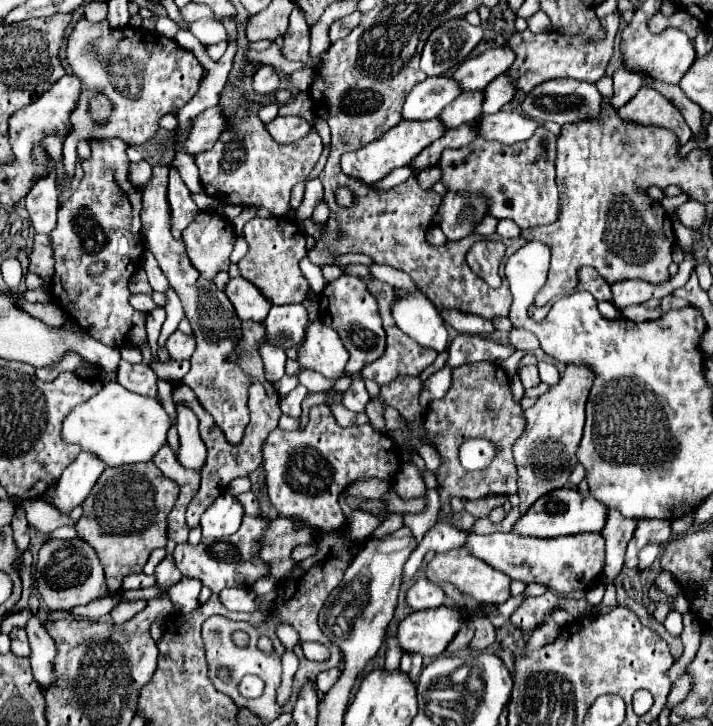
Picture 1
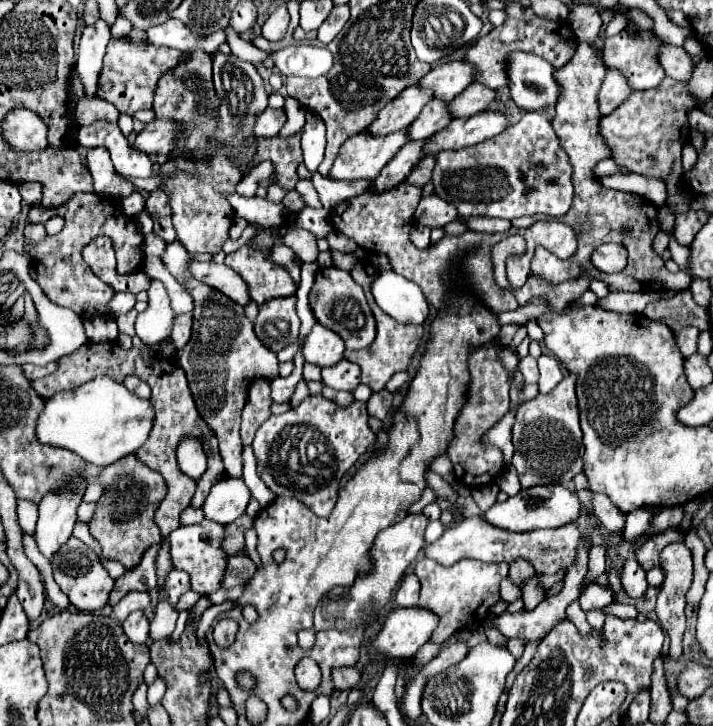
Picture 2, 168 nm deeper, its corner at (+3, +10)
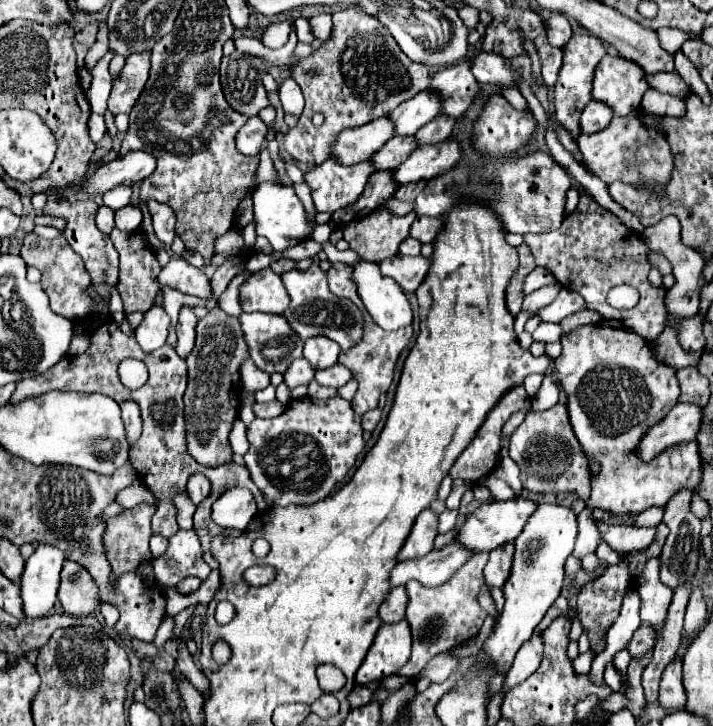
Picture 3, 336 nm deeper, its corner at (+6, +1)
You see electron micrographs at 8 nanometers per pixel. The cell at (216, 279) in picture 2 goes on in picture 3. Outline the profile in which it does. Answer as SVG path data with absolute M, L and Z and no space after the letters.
M170 259L170 263L162 267L158 273L158 285L176 289L186 295L196 295L202 299L212 297L208 277L200 269L188 265L184 259Z

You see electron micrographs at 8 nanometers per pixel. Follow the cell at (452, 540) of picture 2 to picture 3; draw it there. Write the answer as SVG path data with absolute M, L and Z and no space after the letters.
M448 543L442 551L430 551L428 555L418 557L418 559L400 561L390 573L390 585L392 587L400 587L400 585L406 585L406 581L414 579L414 581L418 581L424 587L438 587L438 585L446 583L450 579L450 575L454 575L460 569L460 563L466 563L470 557L472 557L472 553L462 549L458 543Z

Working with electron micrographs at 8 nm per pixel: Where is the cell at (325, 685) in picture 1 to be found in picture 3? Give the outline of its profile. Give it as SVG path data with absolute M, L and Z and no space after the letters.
M354 687L352 689L352 695L348 695L348 701L350 701L350 705L356 709L356 707L364 707L364 705L368 705L370 701L372 701L372 691L370 691L370 687Z

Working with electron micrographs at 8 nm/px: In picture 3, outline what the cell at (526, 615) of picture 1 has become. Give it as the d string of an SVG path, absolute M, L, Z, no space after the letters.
M504 543L490 551L490 559L484 567L484 579L490 587L502 587L504 579L508 579L508 567L512 563L514 543Z

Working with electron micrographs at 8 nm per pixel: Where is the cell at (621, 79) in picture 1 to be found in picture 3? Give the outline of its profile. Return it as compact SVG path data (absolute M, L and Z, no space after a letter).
M590 101L582 115L580 115L580 131L584 135L592 135L592 133L598 133L602 131L604 127L608 127L612 119L612 113L608 111L608 107L604 107L602 103L596 103L596 101Z

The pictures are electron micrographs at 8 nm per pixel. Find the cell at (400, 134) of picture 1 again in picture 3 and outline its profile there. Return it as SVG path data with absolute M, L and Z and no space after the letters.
M332 159L304 173L304 181L312 191L316 213L334 213L352 205L360 197L372 173L374 171L368 167L368 161L352 167L340 167L338 163L332 163Z

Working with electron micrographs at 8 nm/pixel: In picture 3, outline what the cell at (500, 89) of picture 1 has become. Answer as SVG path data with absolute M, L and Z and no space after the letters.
M444 115L432 119L430 123L426 123L414 135L418 147L422 147L422 145L434 145L434 143L444 141L446 137L450 137L450 133L454 129L454 123L456 123L456 119L444 119Z

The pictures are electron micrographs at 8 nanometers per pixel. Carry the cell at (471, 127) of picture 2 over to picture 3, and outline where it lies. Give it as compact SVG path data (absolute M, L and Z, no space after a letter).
M454 139L436 143L432 147L418 147L402 165L392 171L392 181L396 185L410 185L422 179L434 179L436 175L450 171L460 155L460 145Z

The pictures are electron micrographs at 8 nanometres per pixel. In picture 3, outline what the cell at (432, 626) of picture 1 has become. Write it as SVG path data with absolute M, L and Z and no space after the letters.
M400 621L394 625L382 625L366 659L356 671L356 685L366 685L394 675L408 661L410 649L412 635L408 631L408 623Z

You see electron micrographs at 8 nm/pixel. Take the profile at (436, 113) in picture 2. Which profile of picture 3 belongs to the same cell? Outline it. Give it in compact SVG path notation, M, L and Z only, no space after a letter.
M392 137L384 147L380 147L372 157L370 163L376 171L394 171L408 155L414 151L412 147L412 137Z

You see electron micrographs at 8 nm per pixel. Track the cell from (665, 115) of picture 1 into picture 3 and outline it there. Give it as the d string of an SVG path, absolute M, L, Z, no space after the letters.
M636 113L626 117L612 117L610 125L596 135L580 135L576 139L578 151L582 153L582 165L588 173L600 177L604 183L624 181L630 185L646 183L648 189L662 193L664 183L668 181L668 173L672 173L672 155L668 141L656 133L656 129L648 129Z

